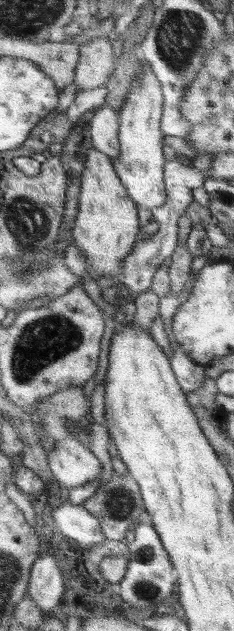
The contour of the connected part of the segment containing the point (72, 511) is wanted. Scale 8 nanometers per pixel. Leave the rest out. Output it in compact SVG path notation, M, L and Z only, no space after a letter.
M54 501L52 515L56 531L75 540L82 548L90 550L94 544L101 544L106 539L99 520L83 505Z

